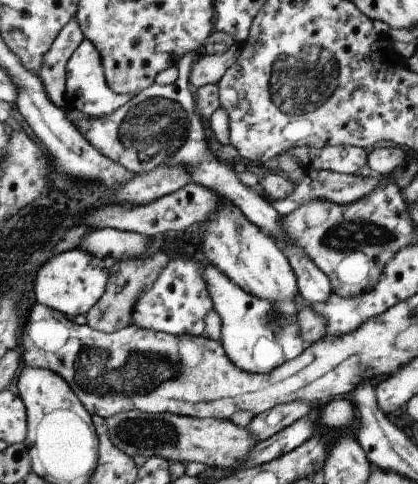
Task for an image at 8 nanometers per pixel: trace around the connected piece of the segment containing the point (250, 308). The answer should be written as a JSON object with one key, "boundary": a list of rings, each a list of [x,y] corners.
{"boundary":[[[202,259],[201,278],[211,299],[212,309],[219,315],[219,342],[226,357],[246,373],[265,374],[282,362],[290,361],[305,348],[295,319],[298,309],[290,300],[269,302],[246,293],[234,285],[216,266]]]}

